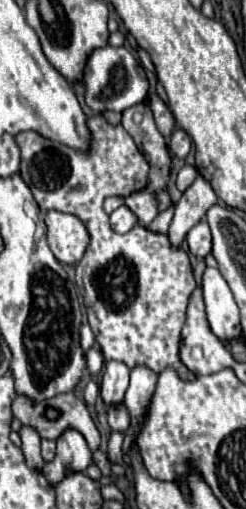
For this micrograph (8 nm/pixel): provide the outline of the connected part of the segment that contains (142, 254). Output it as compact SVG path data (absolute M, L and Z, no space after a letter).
M90 117L88 127L92 133L92 147L88 153L78 153L66 145L58 145L50 139L44 139L36 131L18 133L16 143L20 147L22 179L30 187L40 209L72 213L86 225L90 243L84 257L76 263L76 285L80 285L84 291L84 305L96 315L96 343L100 345L104 359L122 361L128 367L144 365L156 373L164 371L166 367L174 367L180 369L180 379L194 379L194 373L180 361L180 331L186 321L190 295L196 289L188 255L182 249L170 247L170 241L164 233L154 233L138 224L126 235L110 231L102 201L110 195L128 197L130 193L144 189L148 179L148 163L122 125L114 127L104 117Z

